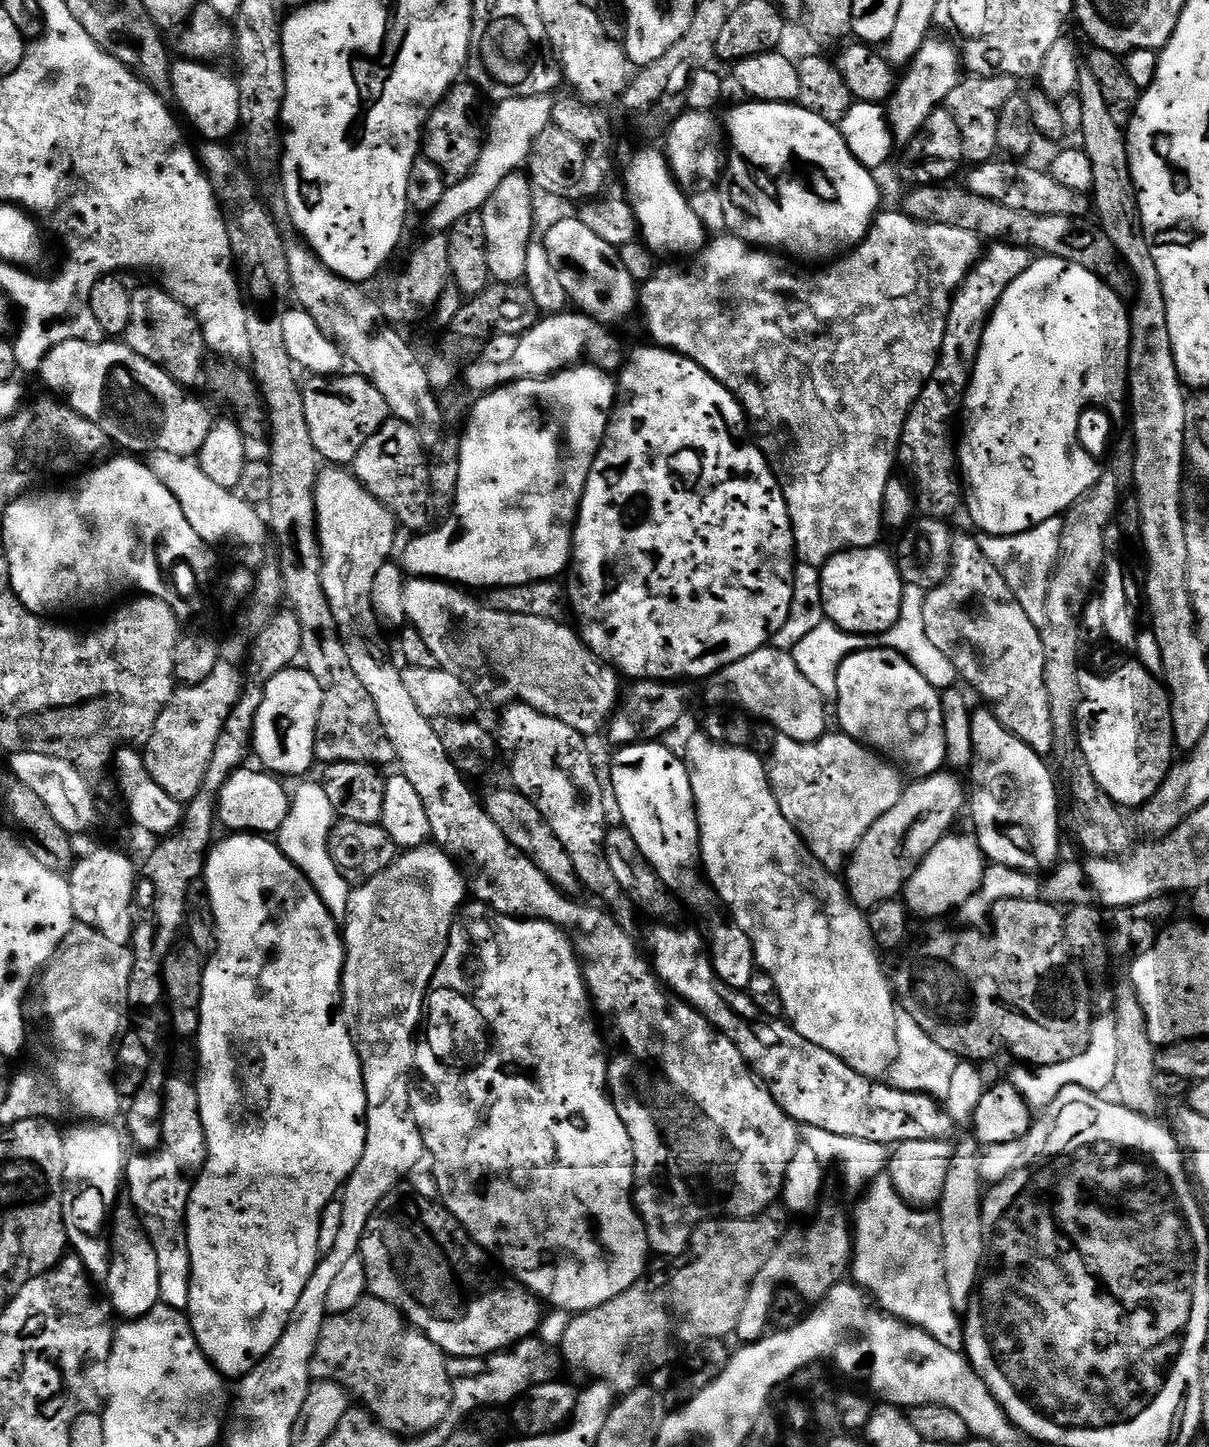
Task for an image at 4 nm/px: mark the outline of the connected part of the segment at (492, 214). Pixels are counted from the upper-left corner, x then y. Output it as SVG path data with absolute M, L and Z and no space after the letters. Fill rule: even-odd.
M523 171L512 172L506 178L502 178L501 184L490 194L490 198L480 209L483 225L486 228L486 261L489 267L491 279L498 284L518 284L523 281L526 274L526 254L534 242L532 227L536 224L536 200L532 197L534 185Z

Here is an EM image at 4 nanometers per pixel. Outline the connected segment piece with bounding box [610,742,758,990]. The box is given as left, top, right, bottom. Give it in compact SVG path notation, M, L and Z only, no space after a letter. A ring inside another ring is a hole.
M664 742L627 744L625 748L616 748L613 753L610 792L616 795L616 804L624 819L621 820L623 827L634 834L638 850L642 850L664 885L682 901L683 907L693 908L704 919L706 944L718 978L722 978L726 986L747 990L758 971L756 955L750 938L742 926L726 915L719 894L712 889L701 865L697 863L700 854L700 823L696 817L694 790L690 786L687 764L677 753L675 756Z

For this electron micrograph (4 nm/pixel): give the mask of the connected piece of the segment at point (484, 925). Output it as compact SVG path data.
M479 902L465 903L464 907L460 909L455 922L452 923L452 933L448 936L448 948L444 951L444 957L435 965L432 981L428 987L428 995L426 997L426 1032L427 1028L428 1037L425 1040L423 1037L422 1043L416 1049L414 1068L418 1073L418 1083L412 1089L410 1102L412 1103L414 1122L420 1127L420 1137L424 1140L424 1151L432 1165L432 1173L436 1175L436 1185L440 1191L439 1199L444 1207L472 1235L472 1239L485 1252L491 1254L497 1261L504 1260L505 1265L503 1264L503 1267L520 1283L525 1284L533 1294L539 1296L545 1305L552 1304L548 1306L551 1306L553 1309L569 1314L589 1312L606 1302L610 1302L610 1298L618 1298L618 1294L630 1290L630 1286L634 1286L634 1282L640 1280L650 1264L650 1261L648 1261L648 1256L650 1257L648 1235L644 1229L644 1222L641 1220L640 1213L637 1212L634 1203L634 1185L636 1182L634 1146L630 1142L630 1134L626 1134L626 1126L622 1126L622 1118L618 1118L618 1110L614 1106L612 1095L608 1092L606 1044L598 1031L598 1024L594 1019L592 1001L588 995L588 988L584 985L584 969L580 967L580 957L576 955L571 939L561 928L545 920L525 920L514 916L503 916L501 912L495 912L493 908L489 908L486 904Z

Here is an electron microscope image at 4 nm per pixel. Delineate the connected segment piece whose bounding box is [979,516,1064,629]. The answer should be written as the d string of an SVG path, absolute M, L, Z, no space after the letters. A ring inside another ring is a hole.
M1055 516L1022 534L979 537L982 554L986 554L986 558L994 562L994 570L1006 578L1006 586L1010 586L1010 590L1014 590L1014 598L1018 598L1018 606L1026 610L1030 622L1034 622L1038 629L1046 626L1046 594L1052 581L1052 571L1056 569L1056 560L1060 557L1060 535L1063 529L1063 519Z

